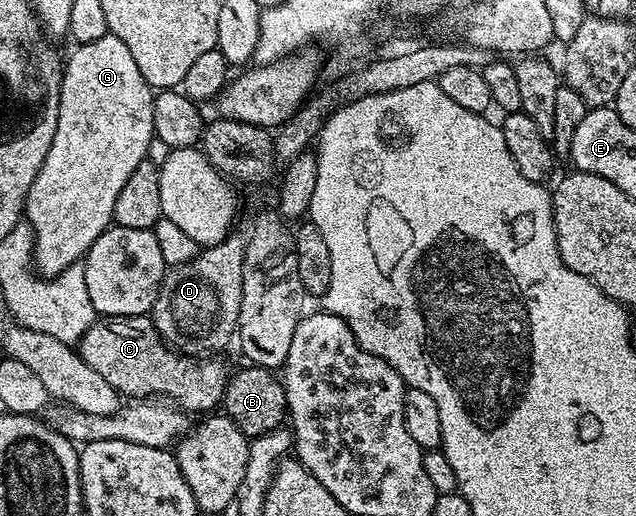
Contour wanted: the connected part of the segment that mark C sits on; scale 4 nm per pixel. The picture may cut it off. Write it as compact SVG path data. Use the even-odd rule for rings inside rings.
M139 316L136 318L112 318L103 317L96 320L84 332L84 336L76 343L76 349L84 364L92 364L112 388L116 388L118 393L130 400L146 400L151 396L161 396L169 400L175 406L187 411L206 410L213 411L214 405L221 403L226 397L226 383L228 381L228 369L221 362L218 356L180 356L178 351L167 346L158 334L158 329L154 326L149 317Z

